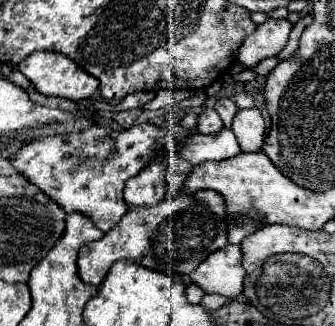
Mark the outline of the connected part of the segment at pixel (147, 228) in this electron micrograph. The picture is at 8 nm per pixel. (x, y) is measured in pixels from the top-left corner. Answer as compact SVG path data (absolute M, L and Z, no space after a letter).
M200 190L194 196L178 194L176 198L164 200L152 208L130 208L126 216L100 240L82 246L78 254L78 274L80 280L100 288L102 278L108 274L114 262L134 260L140 262L144 256L144 266L166 272L188 276L208 254L224 248L228 244L226 234L226 212L224 198L214 190Z

